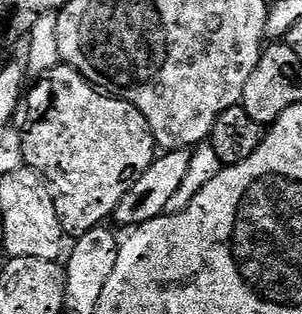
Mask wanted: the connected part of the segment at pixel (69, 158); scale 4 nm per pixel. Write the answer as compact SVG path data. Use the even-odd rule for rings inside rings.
M60 63L52 67L52 71L37 78L33 84L25 94L24 108L20 113L24 159L26 165L35 173L42 174L46 184L50 186L63 234L70 236L71 233L71 238L77 239L113 218L120 199L124 199L124 195L128 195L140 175L148 171L156 156L154 132L148 119L144 119L144 115L140 115L140 111L136 111L132 103L102 92L88 83L84 75L80 75L80 71L76 71L71 65Z

